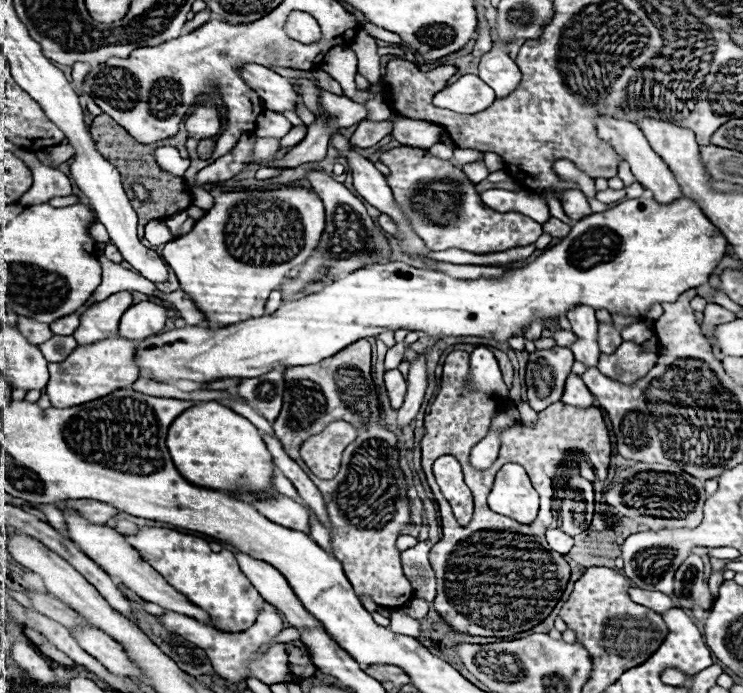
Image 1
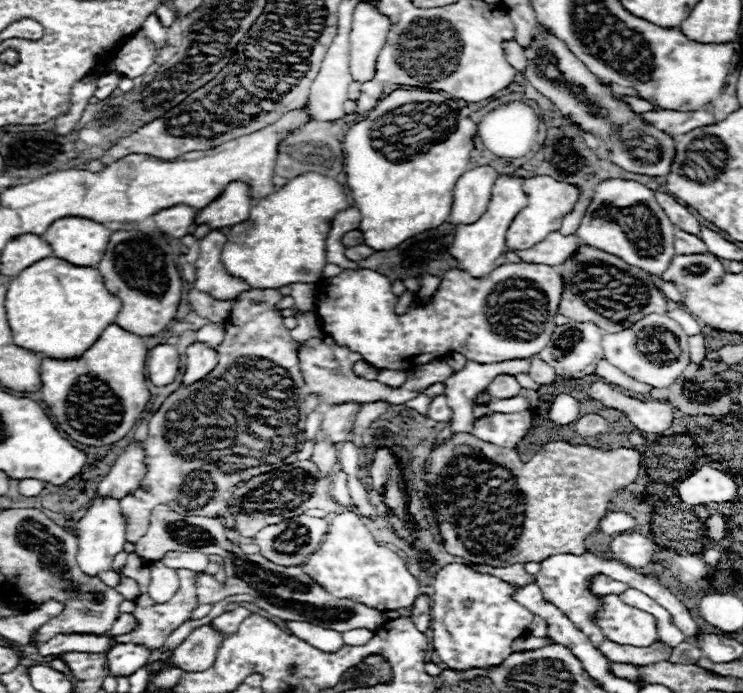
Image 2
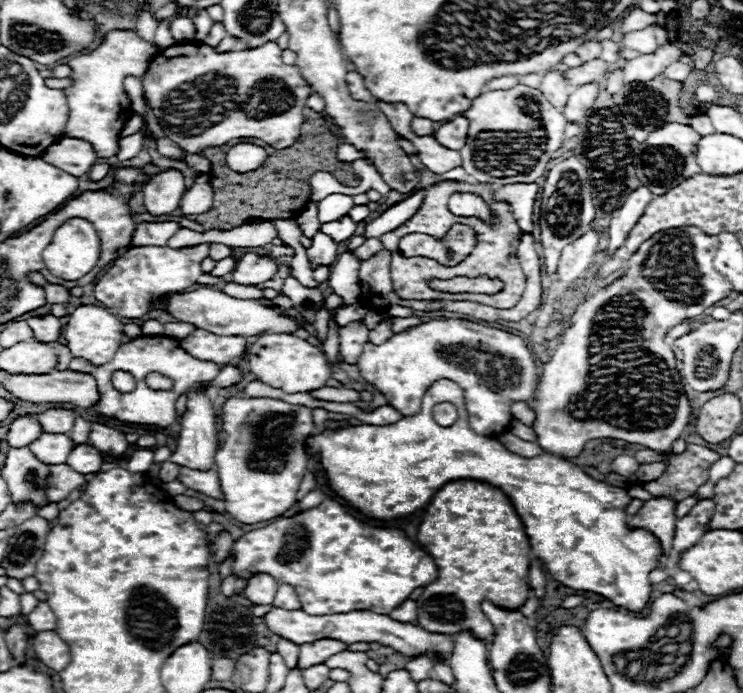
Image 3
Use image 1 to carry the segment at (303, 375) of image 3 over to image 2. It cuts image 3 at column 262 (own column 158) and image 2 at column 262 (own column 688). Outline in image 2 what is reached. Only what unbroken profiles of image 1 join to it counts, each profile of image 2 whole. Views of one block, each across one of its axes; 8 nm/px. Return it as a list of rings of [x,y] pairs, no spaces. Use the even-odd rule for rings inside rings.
[[[306,172],[296,176],[288,184],[284,184],[278,192],[262,198],[258,204],[252,206],[250,216],[246,222],[236,224],[228,230],[226,248],[222,250],[222,262],[232,276],[244,278],[252,288],[280,288],[294,282],[320,282],[322,270],[326,266],[326,238],[332,226],[334,216],[348,208],[348,198],[344,186],[338,184],[334,178],[328,178],[318,172]]]

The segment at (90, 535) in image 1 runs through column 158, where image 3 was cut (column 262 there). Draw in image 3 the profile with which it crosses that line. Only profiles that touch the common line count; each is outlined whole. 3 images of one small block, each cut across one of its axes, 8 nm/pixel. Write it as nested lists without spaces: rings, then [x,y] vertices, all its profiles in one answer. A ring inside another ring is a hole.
[[[256,574],[256,576],[252,576],[246,582],[244,596],[252,604],[266,606],[266,604],[272,604],[272,600],[276,596],[276,588],[278,588],[278,582],[272,576],[268,576],[268,574]]]

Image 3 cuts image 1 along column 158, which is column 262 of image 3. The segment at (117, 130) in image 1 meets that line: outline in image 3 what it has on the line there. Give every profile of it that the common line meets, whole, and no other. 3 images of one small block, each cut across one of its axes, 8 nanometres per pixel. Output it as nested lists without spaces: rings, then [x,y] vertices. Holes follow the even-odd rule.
[[[304,108],[304,124],[300,128],[300,138],[290,148],[276,150],[260,140],[254,140],[254,144],[266,148],[268,152],[266,164],[254,172],[238,174],[226,166],[226,152],[234,144],[238,142],[232,140],[220,148],[210,148],[204,152],[204,156],[214,164],[212,166],[214,208],[198,216],[196,222],[202,224],[206,230],[232,230],[254,218],[262,218],[262,220],[296,218],[310,200],[310,176],[318,170],[334,174],[340,182],[346,182],[348,186],[358,184],[352,162],[340,162],[336,158],[336,150],[342,144],[342,138],[332,134],[324,116],[310,108]]]

